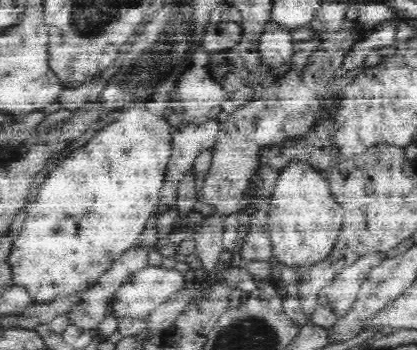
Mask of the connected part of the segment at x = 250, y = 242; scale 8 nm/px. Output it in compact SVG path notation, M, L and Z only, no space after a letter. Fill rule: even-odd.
M266 209L258 210L258 212L254 214L252 230L250 230L250 234L246 236L244 246L242 246L242 255L244 255L246 262L268 261L272 258L273 250L271 240L269 239L268 233L261 226L265 215Z

